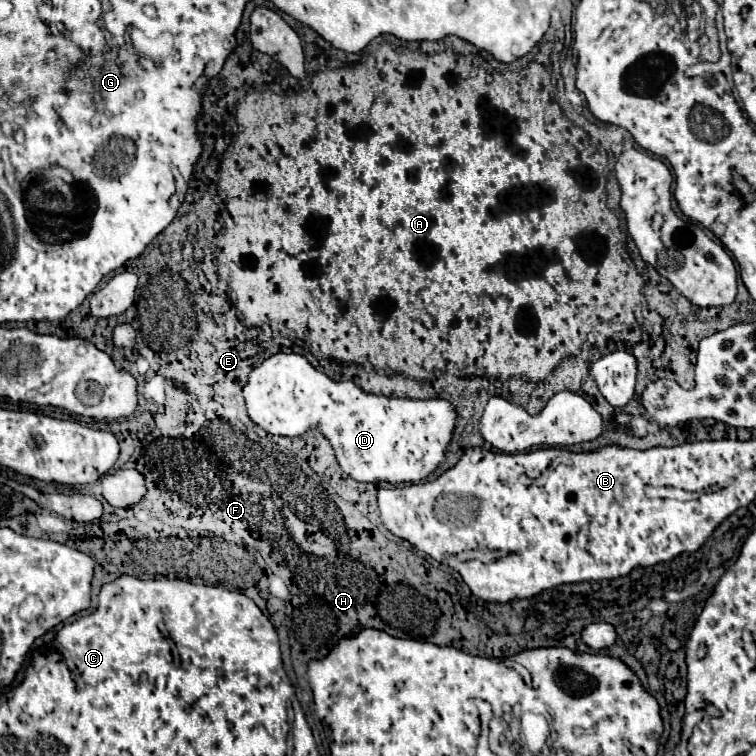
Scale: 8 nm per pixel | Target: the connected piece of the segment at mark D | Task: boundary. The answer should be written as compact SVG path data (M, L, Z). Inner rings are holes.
M275 354L267 358L261 366L251 370L241 394L249 418L267 434L297 438L317 424L333 446L339 466L357 482L417 484L425 480L445 462L457 422L457 410L449 400L383 398L367 394L353 382L335 382L323 376L323 372L317 372L307 358L299 354Z

